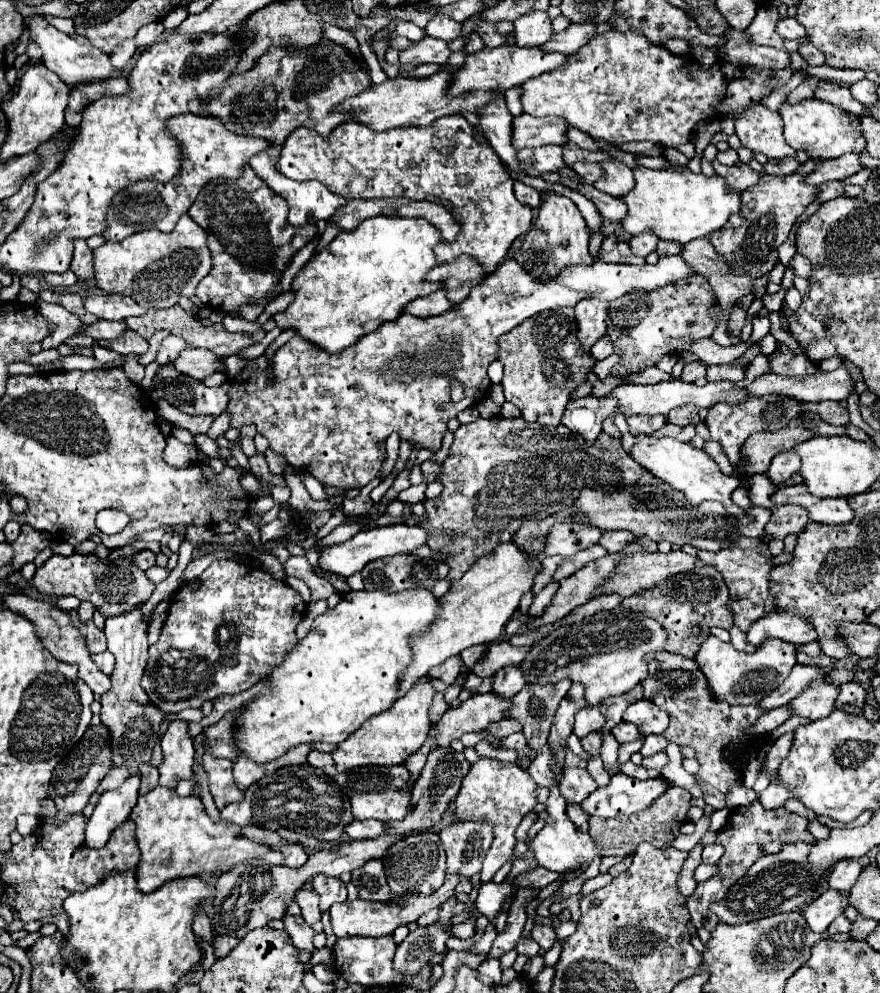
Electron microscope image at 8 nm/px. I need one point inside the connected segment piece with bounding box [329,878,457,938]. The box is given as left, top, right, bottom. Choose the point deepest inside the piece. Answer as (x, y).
(356, 918)

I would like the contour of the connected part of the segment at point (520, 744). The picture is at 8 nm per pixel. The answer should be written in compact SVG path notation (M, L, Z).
M517 732L517 734L511 734L511 736L503 738L501 744L503 744L503 748L513 748L513 750L521 752L521 750L527 748L527 738L525 738L523 732Z

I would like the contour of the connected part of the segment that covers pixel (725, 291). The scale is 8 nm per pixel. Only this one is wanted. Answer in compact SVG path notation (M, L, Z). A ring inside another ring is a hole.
M703 238L699 242L689 242L683 246L681 252L689 262L695 262L699 266L699 274L703 274L709 282L709 286L715 292L715 298L723 306L723 318L718 323L712 334L712 339L721 346L731 345L727 336L727 310L745 294L753 290L753 276L749 274L735 274L729 270L729 264L723 260L723 256L713 248L709 238Z

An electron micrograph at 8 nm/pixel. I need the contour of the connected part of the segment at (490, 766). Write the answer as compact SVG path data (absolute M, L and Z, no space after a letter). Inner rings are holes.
M479 756L469 774L463 778L463 786L453 800L453 822L485 822L493 828L493 844L483 860L483 868L479 874L481 882L491 882L493 874L513 856L517 844L515 830L521 824L521 818L533 812L537 804L537 788L539 786L527 770L519 768L513 762L501 762L489 756Z

